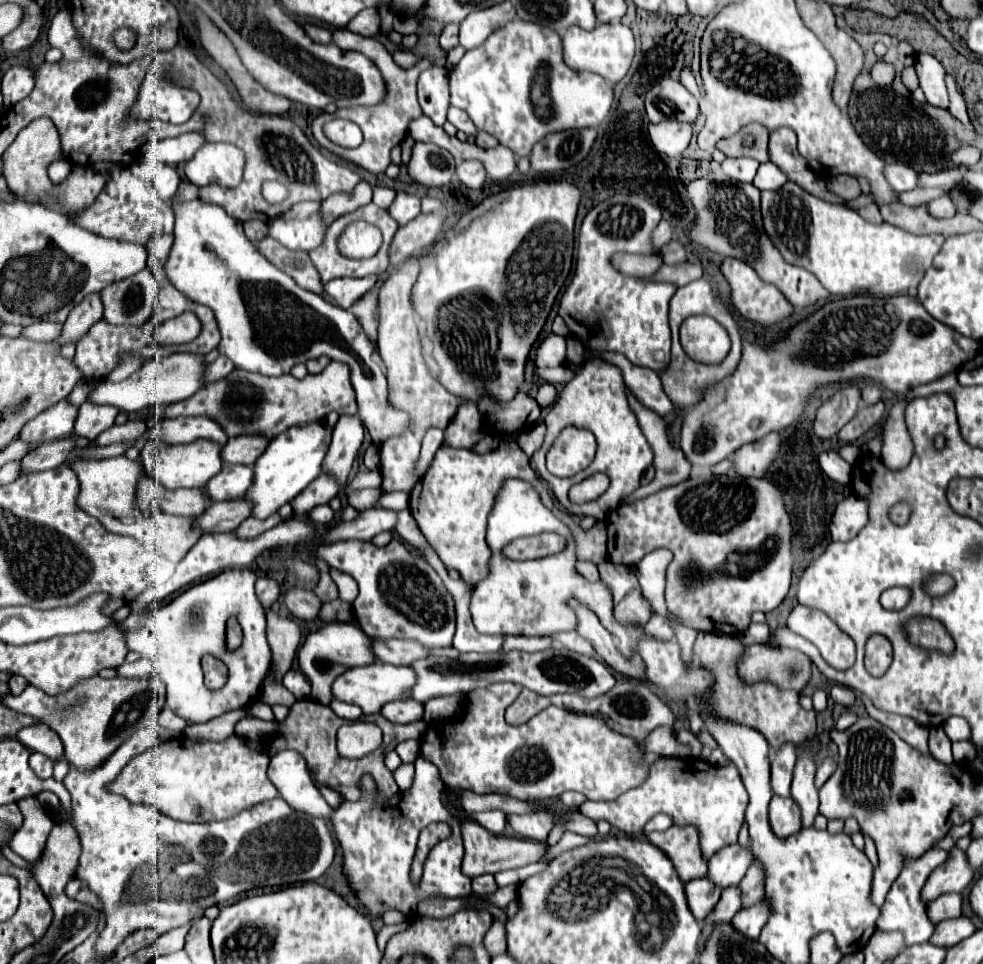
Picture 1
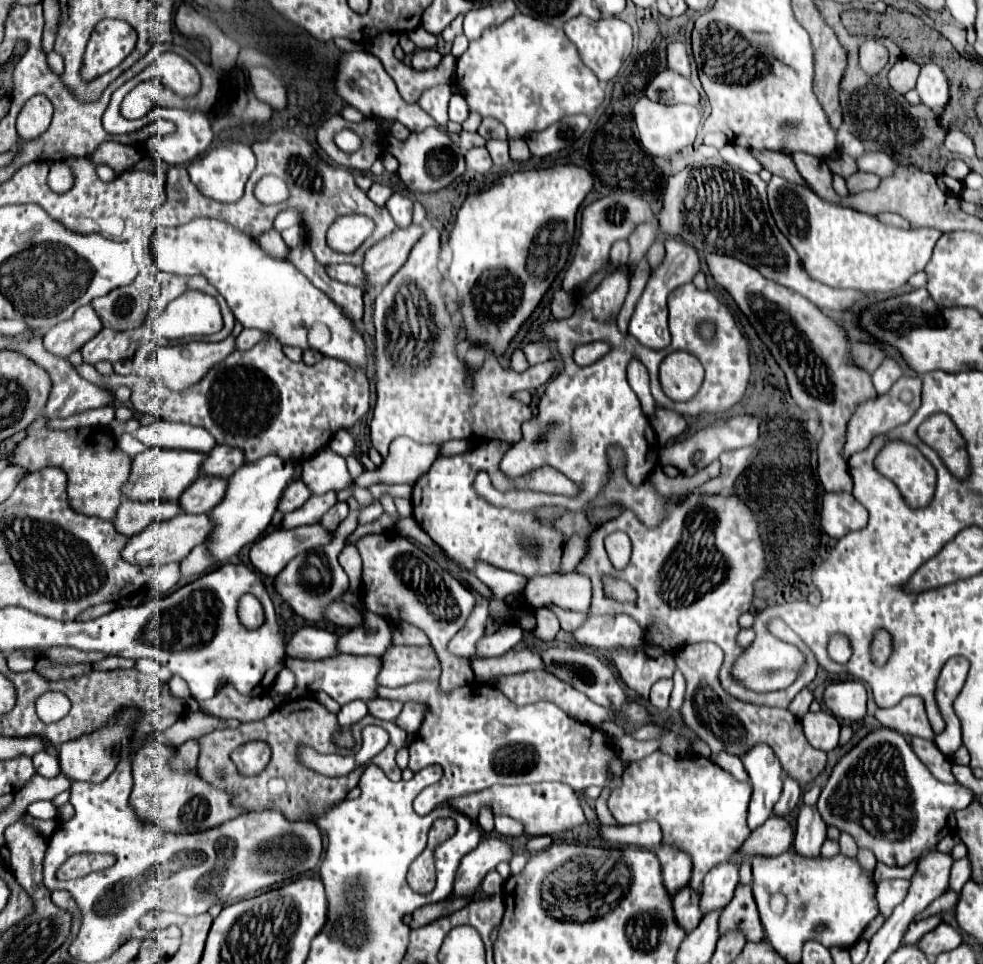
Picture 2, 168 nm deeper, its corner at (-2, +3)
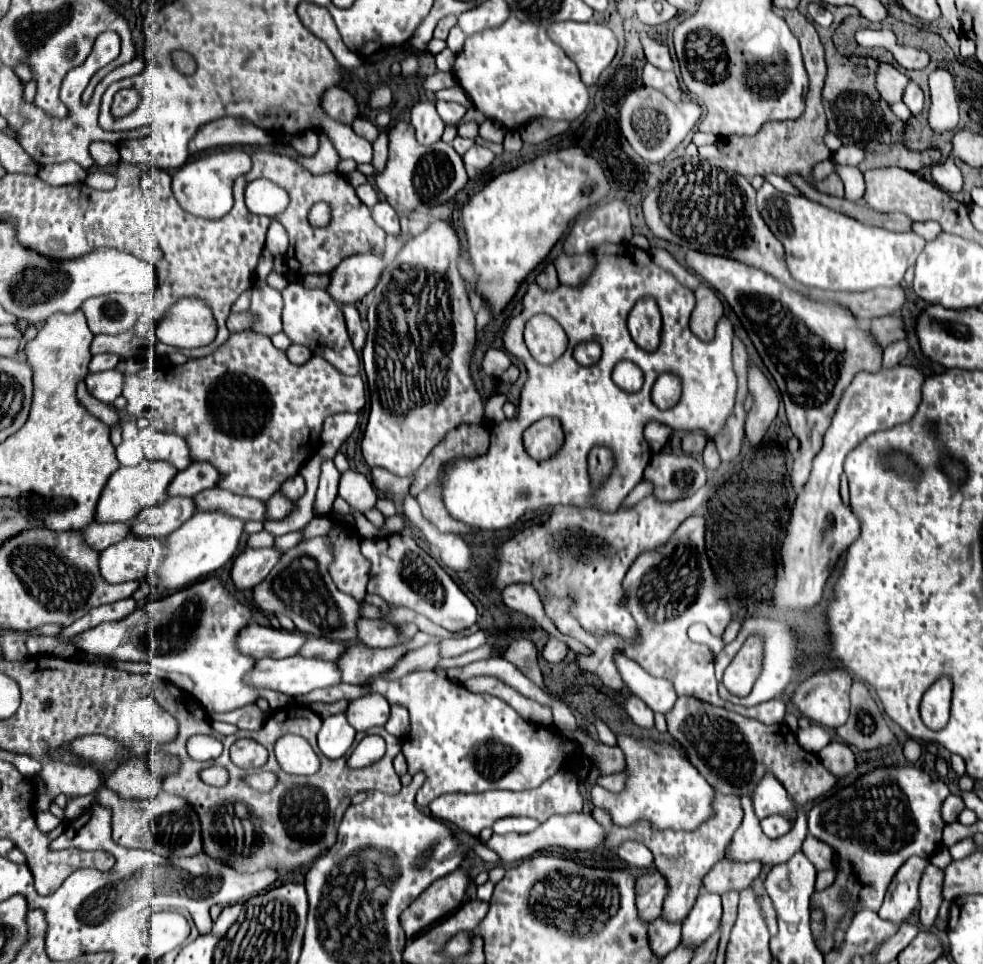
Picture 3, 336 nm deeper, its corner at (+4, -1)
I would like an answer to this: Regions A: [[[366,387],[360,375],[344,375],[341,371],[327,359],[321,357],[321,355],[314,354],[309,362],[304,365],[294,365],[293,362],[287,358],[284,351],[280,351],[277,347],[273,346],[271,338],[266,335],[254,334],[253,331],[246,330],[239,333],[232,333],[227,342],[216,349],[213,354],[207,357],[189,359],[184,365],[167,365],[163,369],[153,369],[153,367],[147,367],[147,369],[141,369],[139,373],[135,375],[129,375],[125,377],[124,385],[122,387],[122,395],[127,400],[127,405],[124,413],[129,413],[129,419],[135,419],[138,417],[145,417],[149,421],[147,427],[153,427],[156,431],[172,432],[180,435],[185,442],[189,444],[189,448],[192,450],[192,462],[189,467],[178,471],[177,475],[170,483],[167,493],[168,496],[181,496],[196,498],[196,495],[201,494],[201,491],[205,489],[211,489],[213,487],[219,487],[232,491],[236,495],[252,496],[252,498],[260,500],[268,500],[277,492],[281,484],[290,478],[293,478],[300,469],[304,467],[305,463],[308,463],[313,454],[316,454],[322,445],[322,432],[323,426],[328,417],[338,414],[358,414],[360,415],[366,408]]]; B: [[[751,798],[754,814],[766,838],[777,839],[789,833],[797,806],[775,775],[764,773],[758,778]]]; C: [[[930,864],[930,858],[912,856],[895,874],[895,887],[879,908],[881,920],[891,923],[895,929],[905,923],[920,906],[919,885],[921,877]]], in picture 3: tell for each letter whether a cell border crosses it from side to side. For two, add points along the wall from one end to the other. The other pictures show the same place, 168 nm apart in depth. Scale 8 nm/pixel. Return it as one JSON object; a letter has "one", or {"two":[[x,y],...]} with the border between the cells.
{"A":{"two":[[192,461],[206,460],[214,466],[220,475],[216,481],[216,486]]},"B":{"two":[[792,819],[785,814],[773,813],[760,820]]},"C":"one"}

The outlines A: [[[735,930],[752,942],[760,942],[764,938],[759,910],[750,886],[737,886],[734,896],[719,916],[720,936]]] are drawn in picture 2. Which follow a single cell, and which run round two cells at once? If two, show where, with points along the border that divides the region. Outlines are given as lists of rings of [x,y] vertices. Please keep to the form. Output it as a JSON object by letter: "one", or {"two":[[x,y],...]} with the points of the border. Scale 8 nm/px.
{"A":"one"}

